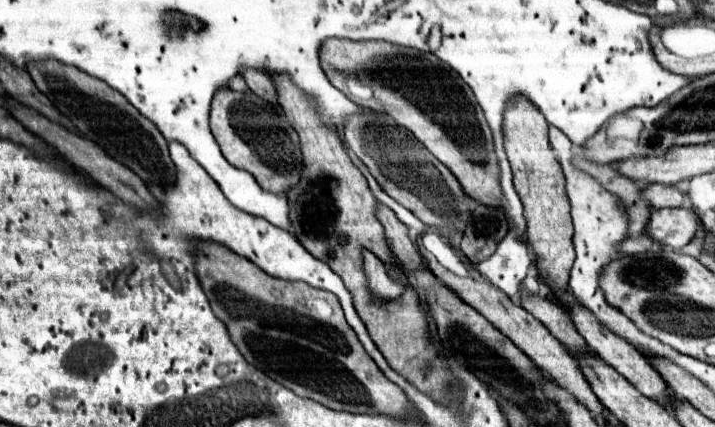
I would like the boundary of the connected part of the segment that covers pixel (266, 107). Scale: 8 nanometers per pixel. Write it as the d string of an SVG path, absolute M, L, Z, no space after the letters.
M223 87L213 95L209 127L221 147L223 157L233 167L249 171L265 191L285 195L295 183L299 183L303 171L299 137L277 105L255 97L251 91L239 93Z

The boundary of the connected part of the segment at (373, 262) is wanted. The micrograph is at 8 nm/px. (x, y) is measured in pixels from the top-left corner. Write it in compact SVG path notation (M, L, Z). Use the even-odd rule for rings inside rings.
M363 251L363 269L369 281L369 289L373 291L377 301L385 301L385 299L395 299L403 293L405 283L397 283L389 277L383 261L379 261L373 253Z

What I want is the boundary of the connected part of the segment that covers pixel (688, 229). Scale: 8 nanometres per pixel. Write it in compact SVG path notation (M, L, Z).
M653 209L647 233L671 249L679 251L697 233L699 221L691 209Z

